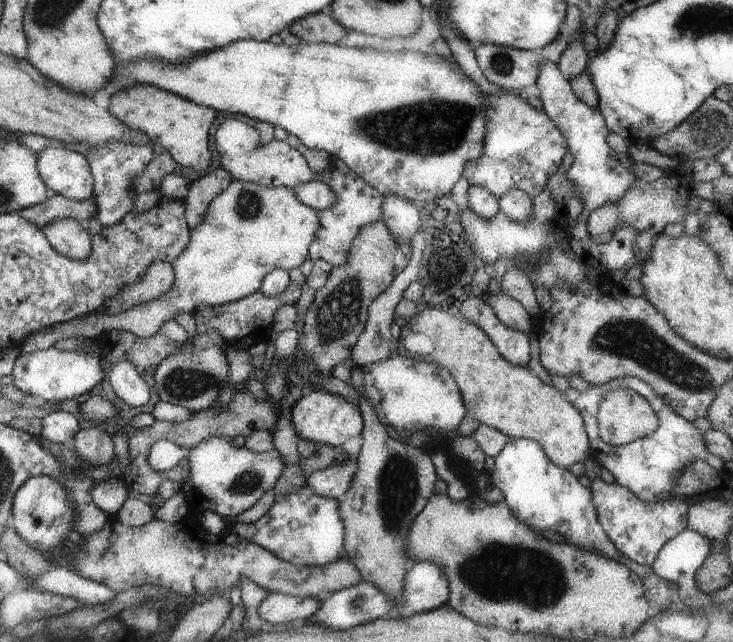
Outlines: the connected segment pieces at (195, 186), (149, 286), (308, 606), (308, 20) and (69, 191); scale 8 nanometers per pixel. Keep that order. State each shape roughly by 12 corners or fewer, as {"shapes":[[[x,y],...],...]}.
{"shapes":[[[218,168],[189,184],[186,218],[196,228],[234,178]],[[156,260],[142,282],[106,303],[106,315],[156,300],[174,286],[172,263]],[[269,592],[258,614],[270,624],[304,620],[322,599]],[[330,12],[290,24],[287,33],[307,43],[336,44],[348,28]],[[48,146],[38,168],[52,193],[95,197],[91,161]]]}

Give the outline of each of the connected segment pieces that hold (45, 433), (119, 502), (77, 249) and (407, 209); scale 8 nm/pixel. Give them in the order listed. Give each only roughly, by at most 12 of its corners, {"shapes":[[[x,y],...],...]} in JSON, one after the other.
{"shapes":[[[57,411],[43,419],[41,436],[72,445],[81,431],[74,414]],[[115,475],[98,482],[94,502],[117,516],[128,500],[131,485]],[[56,220],[44,230],[58,252],[86,260],[94,252],[86,223]],[[384,195],[381,218],[406,244],[422,227],[416,206]]]}

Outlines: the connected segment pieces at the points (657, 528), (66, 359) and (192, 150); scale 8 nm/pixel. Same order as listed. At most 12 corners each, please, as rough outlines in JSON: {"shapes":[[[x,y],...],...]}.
{"shapes":[[[594,478],[596,520],[612,544],[651,566],[687,528],[687,502],[644,502]],[[102,341],[17,359],[14,385],[62,402],[105,378]],[[135,83],[110,112],[182,168],[210,166],[218,112]]]}

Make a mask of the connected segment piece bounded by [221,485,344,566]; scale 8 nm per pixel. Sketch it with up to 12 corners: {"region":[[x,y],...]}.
{"region":[[306,485],[275,496],[258,522],[227,524],[252,542],[299,566],[343,556],[338,500]]}

